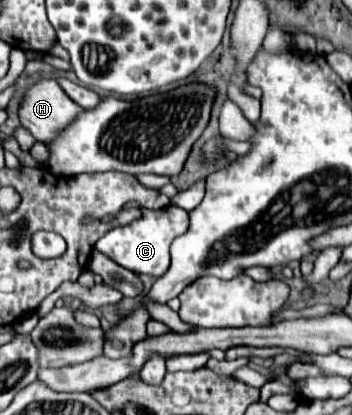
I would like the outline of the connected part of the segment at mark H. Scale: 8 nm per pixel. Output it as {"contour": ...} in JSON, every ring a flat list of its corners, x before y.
{"contour":[[44,78,28,86,18,116,22,126,44,142,52,140,58,130,68,126,76,118,78,110,80,106,66,96,56,80]]}

